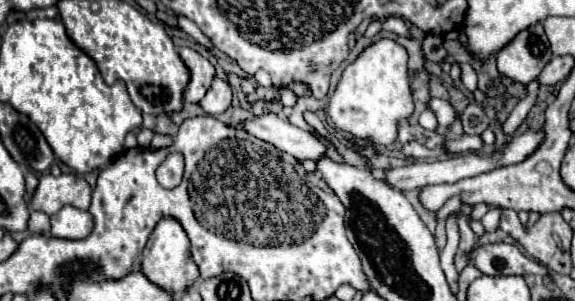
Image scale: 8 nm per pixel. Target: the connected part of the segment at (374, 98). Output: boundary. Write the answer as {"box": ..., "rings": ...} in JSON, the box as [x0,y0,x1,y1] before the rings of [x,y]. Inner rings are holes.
{"box":[328,39,414,145],"rings":[[[380,39],[366,47],[342,73],[334,95],[330,97],[328,115],[334,125],[358,139],[366,139],[378,145],[390,145],[396,139],[396,125],[414,111],[410,77],[408,77],[408,53],[394,39]]]}

